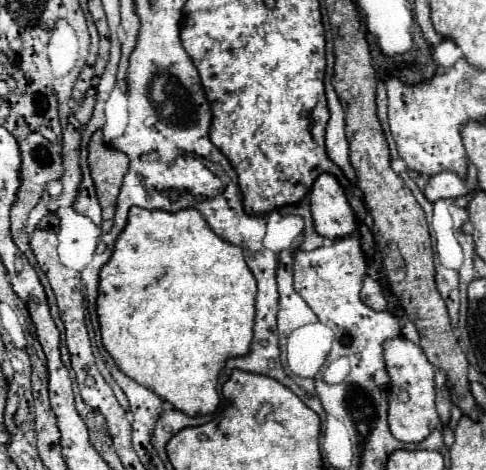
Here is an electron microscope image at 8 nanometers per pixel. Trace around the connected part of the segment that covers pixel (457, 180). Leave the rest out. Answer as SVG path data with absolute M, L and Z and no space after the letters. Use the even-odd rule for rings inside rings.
M443 171L443 173L437 173L429 179L423 193L425 193L427 201L435 203L439 199L457 199L461 195L467 195L469 189L467 189L467 183L459 175Z

